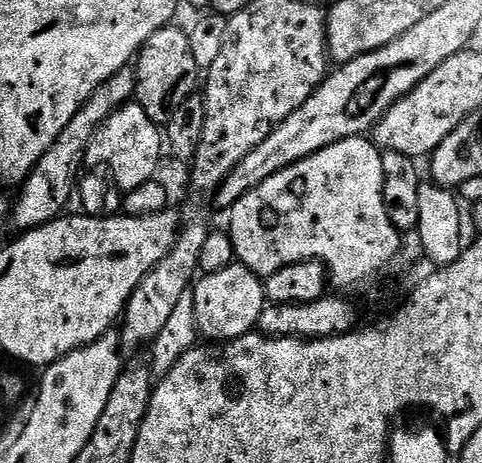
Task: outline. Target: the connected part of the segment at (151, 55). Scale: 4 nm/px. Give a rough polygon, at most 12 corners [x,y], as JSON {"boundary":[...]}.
{"boundary":[[185,27],[156,30],[133,65],[134,100],[165,126],[196,92]]}

